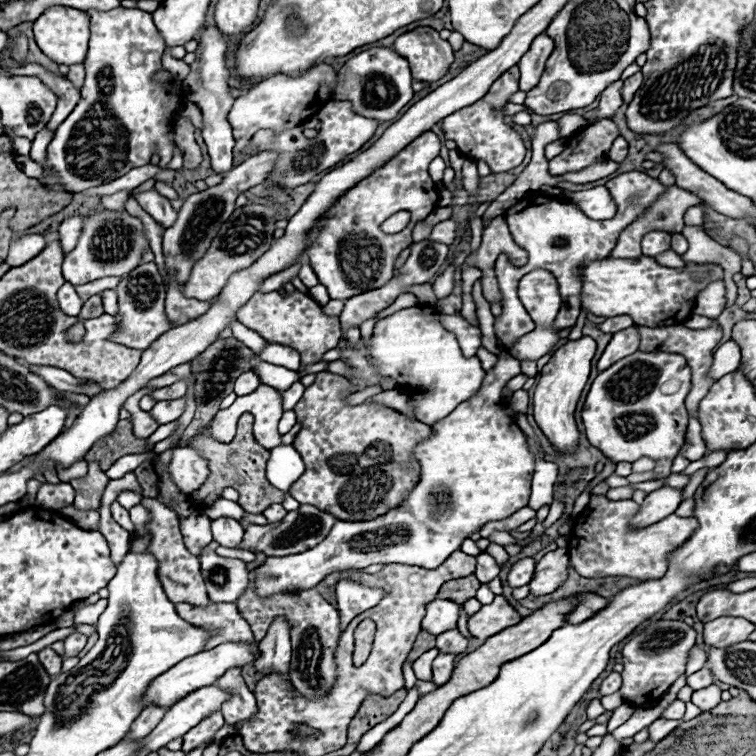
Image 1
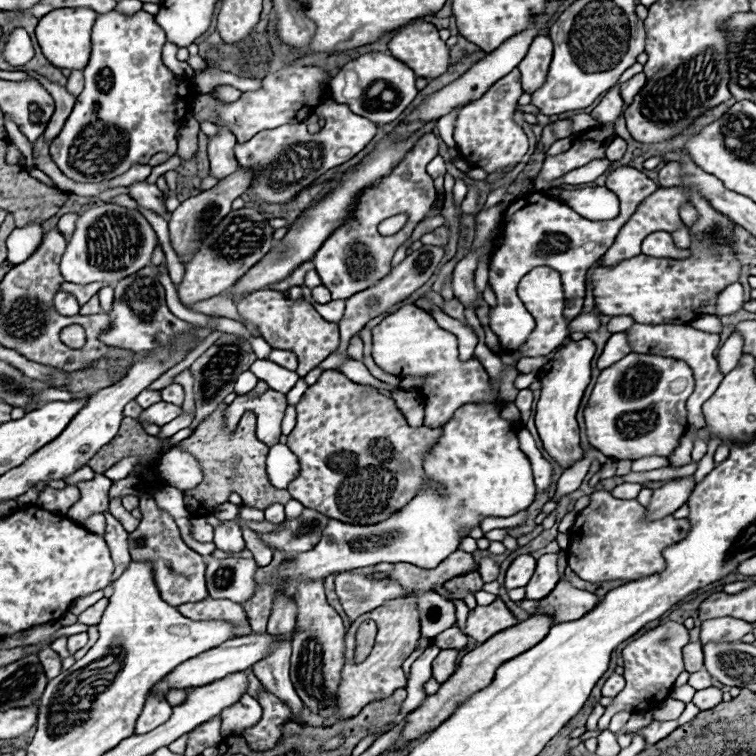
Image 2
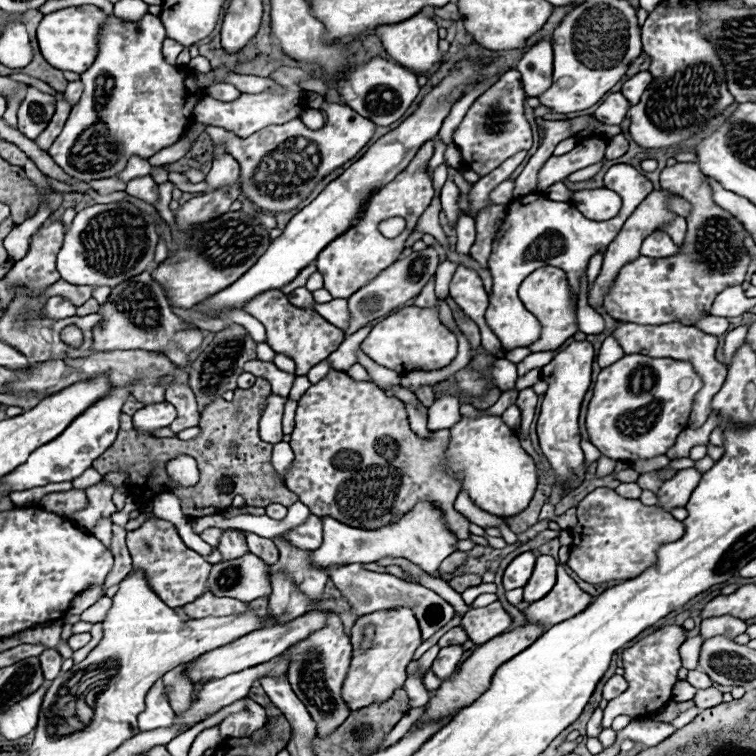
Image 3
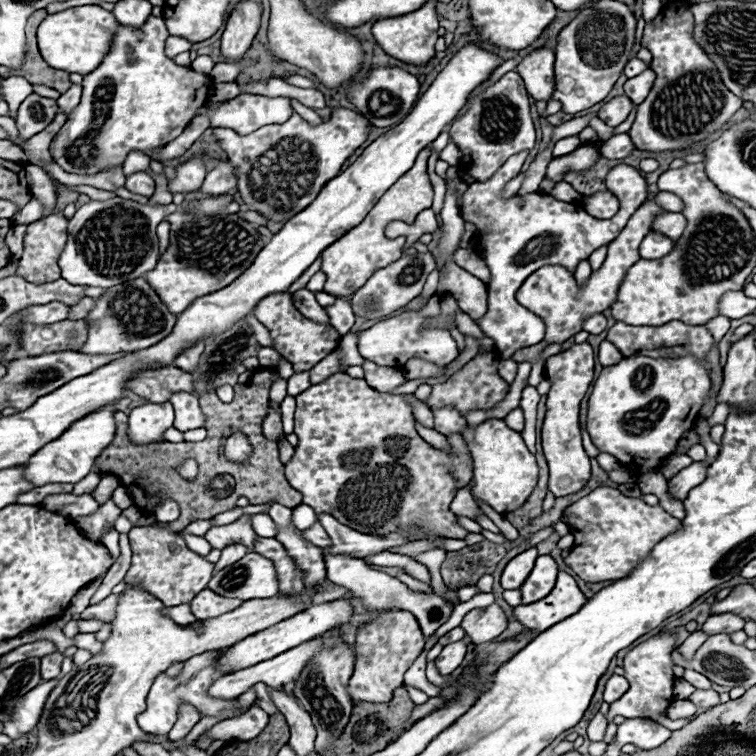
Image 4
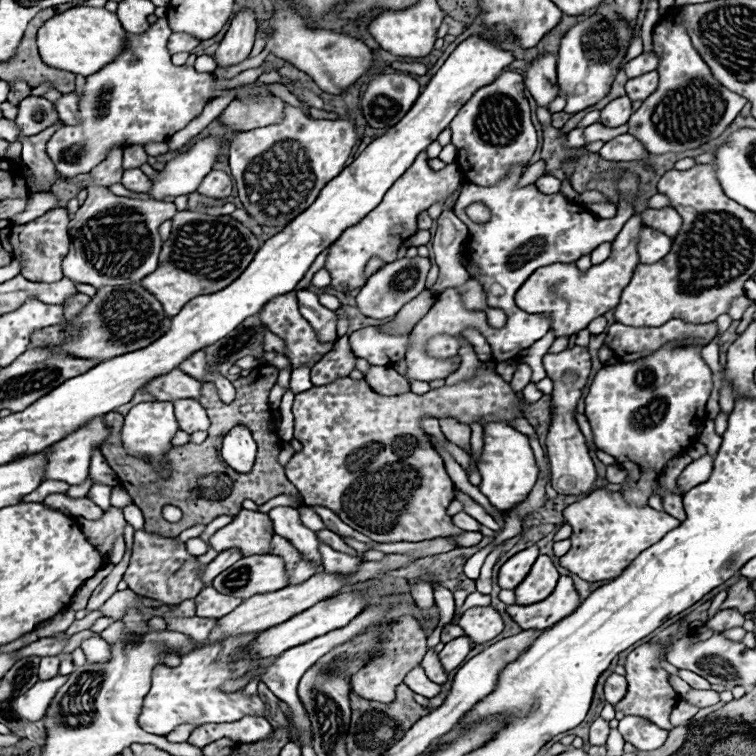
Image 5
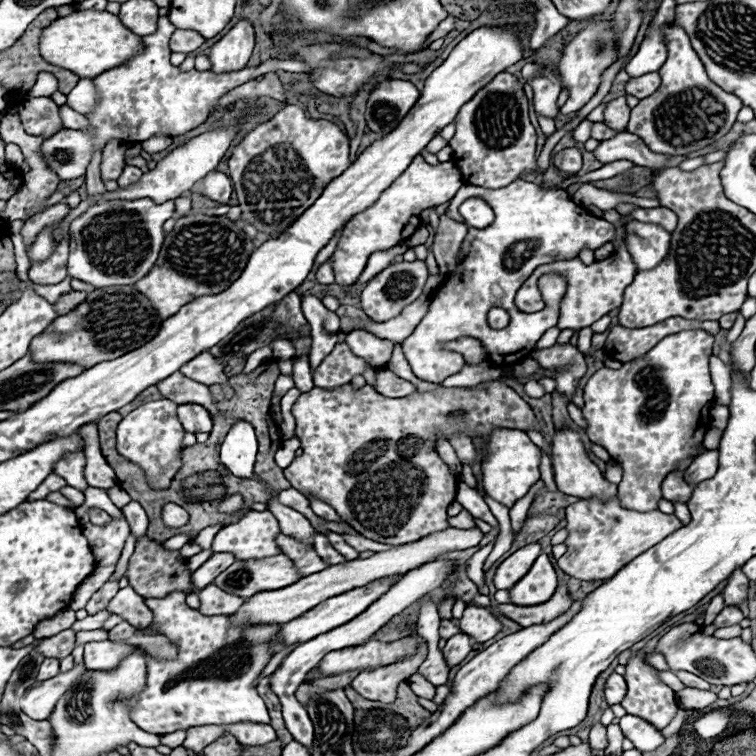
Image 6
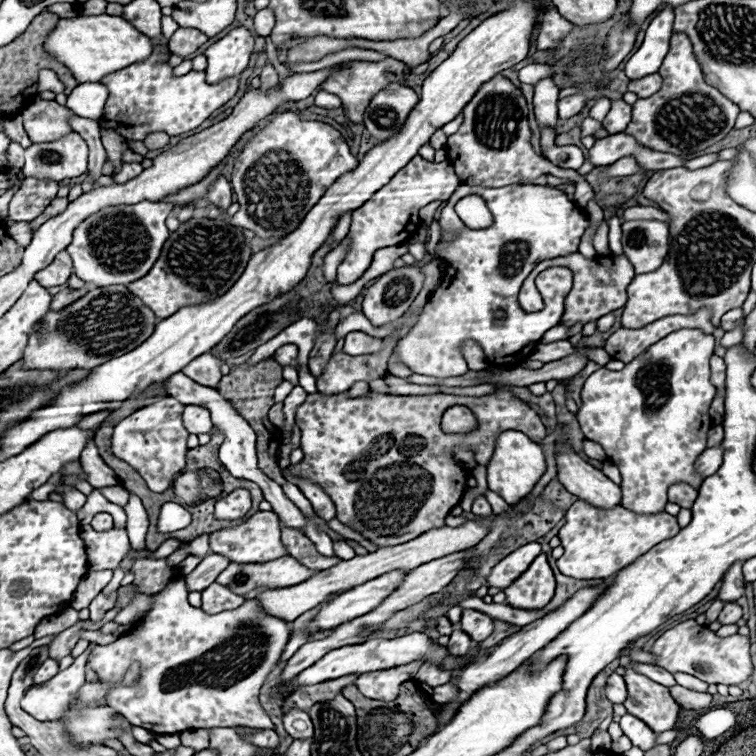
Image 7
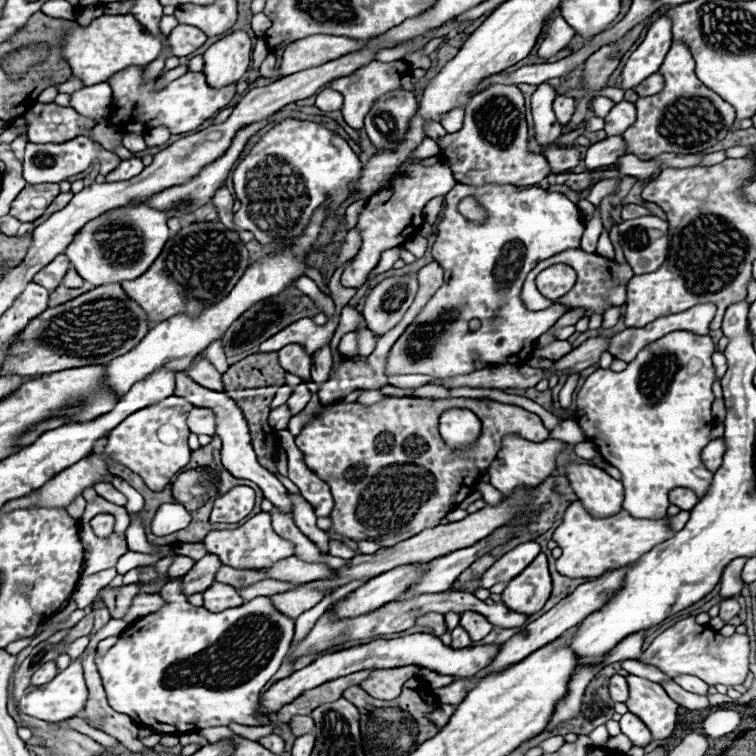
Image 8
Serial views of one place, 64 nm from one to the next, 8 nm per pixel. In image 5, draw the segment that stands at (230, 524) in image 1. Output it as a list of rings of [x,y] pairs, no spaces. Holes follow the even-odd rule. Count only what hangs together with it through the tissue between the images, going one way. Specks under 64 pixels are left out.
[[[226,550],[226,552],[220,552],[206,568],[204,568],[204,572],[202,572],[202,582],[204,584],[210,584],[212,580],[214,580],[214,576],[218,576],[220,572],[224,572],[226,568],[230,568],[238,558],[242,558],[242,554],[238,552],[238,550]]]

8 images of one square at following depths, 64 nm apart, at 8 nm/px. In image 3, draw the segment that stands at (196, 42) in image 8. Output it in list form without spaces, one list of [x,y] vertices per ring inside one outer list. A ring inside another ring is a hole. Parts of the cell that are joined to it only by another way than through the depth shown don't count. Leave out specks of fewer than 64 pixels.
[[[168,38],[168,40],[164,42],[164,58],[166,58],[168,62],[172,62],[172,64],[176,64],[176,56],[178,56],[182,50],[184,50],[184,46],[182,46],[180,42],[172,40],[172,38]]]

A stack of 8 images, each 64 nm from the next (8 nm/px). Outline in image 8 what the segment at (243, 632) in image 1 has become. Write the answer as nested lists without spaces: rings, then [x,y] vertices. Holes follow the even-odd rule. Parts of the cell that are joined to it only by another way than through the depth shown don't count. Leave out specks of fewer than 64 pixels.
[[[214,582],[204,592],[204,608],[210,608],[212,612],[218,612],[222,608],[234,608],[234,606],[238,606],[242,602],[244,600],[238,596],[238,592],[232,586],[228,586],[228,584]]]

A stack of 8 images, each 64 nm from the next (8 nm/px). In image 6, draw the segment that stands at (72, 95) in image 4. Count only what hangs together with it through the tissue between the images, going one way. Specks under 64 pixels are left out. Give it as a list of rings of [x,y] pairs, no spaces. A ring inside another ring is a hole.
[[[68,104],[62,106],[62,122],[64,122],[64,128],[70,128],[70,130],[90,130],[90,122],[86,116],[74,112]]]

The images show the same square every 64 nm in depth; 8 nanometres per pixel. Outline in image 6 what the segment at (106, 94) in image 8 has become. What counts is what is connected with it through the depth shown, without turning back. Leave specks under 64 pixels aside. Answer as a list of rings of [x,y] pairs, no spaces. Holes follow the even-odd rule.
[[[80,80],[76,84],[76,88],[68,94],[68,106],[84,116],[94,112],[98,102],[100,102],[100,94],[92,80]]]

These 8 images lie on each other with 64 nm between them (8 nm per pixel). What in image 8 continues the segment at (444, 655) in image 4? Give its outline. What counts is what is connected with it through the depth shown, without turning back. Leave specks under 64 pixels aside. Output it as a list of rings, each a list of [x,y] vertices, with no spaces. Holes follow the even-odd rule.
[[[458,626],[458,628],[452,630],[452,644],[450,644],[450,646],[452,646],[452,648],[468,648],[468,646],[470,646],[468,632],[466,632],[462,626]]]

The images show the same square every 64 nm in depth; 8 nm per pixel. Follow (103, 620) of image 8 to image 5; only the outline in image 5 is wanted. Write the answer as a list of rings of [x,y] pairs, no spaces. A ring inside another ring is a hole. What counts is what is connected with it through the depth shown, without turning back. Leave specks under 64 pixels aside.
[[[126,554],[124,560],[122,560],[120,564],[116,564],[114,570],[104,578],[104,582],[92,592],[92,596],[90,596],[90,600],[88,600],[88,612],[98,610],[98,608],[116,592],[116,586],[118,586],[118,582],[122,580],[122,574],[124,574],[124,570],[126,570],[126,566],[128,566],[128,560],[130,560],[130,554]]]

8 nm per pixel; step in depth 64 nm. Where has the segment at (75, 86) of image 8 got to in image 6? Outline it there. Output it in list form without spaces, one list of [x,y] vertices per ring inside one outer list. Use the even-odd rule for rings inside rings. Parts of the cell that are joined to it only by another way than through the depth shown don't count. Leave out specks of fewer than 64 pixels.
[[[40,72],[38,82],[34,84],[30,96],[50,96],[54,92],[58,92],[58,80],[54,80],[50,72]]]

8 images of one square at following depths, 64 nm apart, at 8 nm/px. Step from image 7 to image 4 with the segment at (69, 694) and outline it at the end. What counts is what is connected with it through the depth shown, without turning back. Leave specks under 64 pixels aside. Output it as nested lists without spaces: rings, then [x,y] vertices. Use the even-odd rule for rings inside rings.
[[[58,678],[40,682],[28,694],[20,696],[18,704],[14,706],[9,715],[9,719],[4,722],[3,733],[12,736],[12,739],[17,739],[22,734],[26,734],[28,730],[32,730],[38,724],[42,708],[44,708],[44,704],[46,704],[46,700],[48,700],[48,696],[56,684],[58,684]]]

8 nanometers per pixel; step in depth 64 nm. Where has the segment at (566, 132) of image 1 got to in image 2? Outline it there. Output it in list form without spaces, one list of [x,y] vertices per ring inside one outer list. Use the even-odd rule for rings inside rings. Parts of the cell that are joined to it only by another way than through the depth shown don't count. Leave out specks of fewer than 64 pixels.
[[[578,114],[572,120],[574,120],[574,132],[586,132],[590,128],[598,128],[600,126],[600,122],[594,120],[590,114]]]

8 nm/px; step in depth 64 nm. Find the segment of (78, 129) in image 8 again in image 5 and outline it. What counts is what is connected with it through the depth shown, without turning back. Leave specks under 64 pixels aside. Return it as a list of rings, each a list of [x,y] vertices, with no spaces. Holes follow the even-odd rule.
[[[28,96],[18,104],[16,124],[20,126],[24,136],[40,134],[48,126],[54,126],[56,122],[58,122],[58,114],[54,102],[42,96]]]

